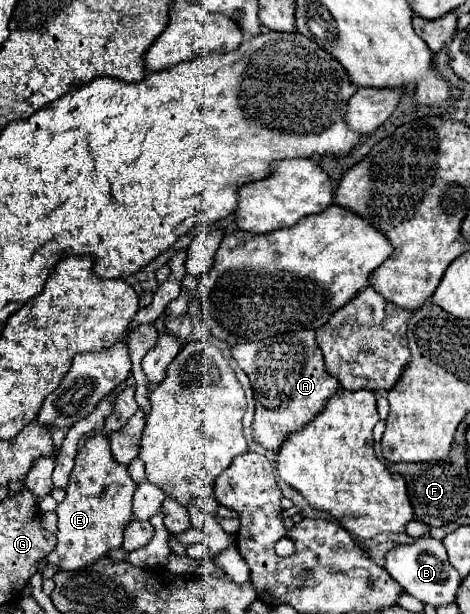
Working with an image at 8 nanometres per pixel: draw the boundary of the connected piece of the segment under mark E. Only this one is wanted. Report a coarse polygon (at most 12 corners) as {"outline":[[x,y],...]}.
{"outline":[[88,437],[56,507],[48,563],[76,571],[122,547],[136,489]]}

